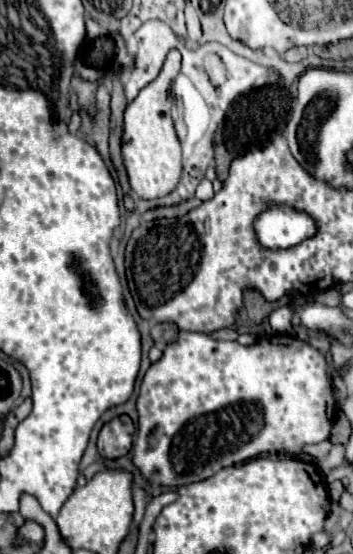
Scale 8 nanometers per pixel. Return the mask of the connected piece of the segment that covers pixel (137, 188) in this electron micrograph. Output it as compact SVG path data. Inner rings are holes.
M171 50L155 82L147 84L125 110L121 156L129 176L131 190L145 200L169 194L181 178L181 144L171 120L171 106L173 106L171 84L179 68L181 68L181 54L179 50Z

